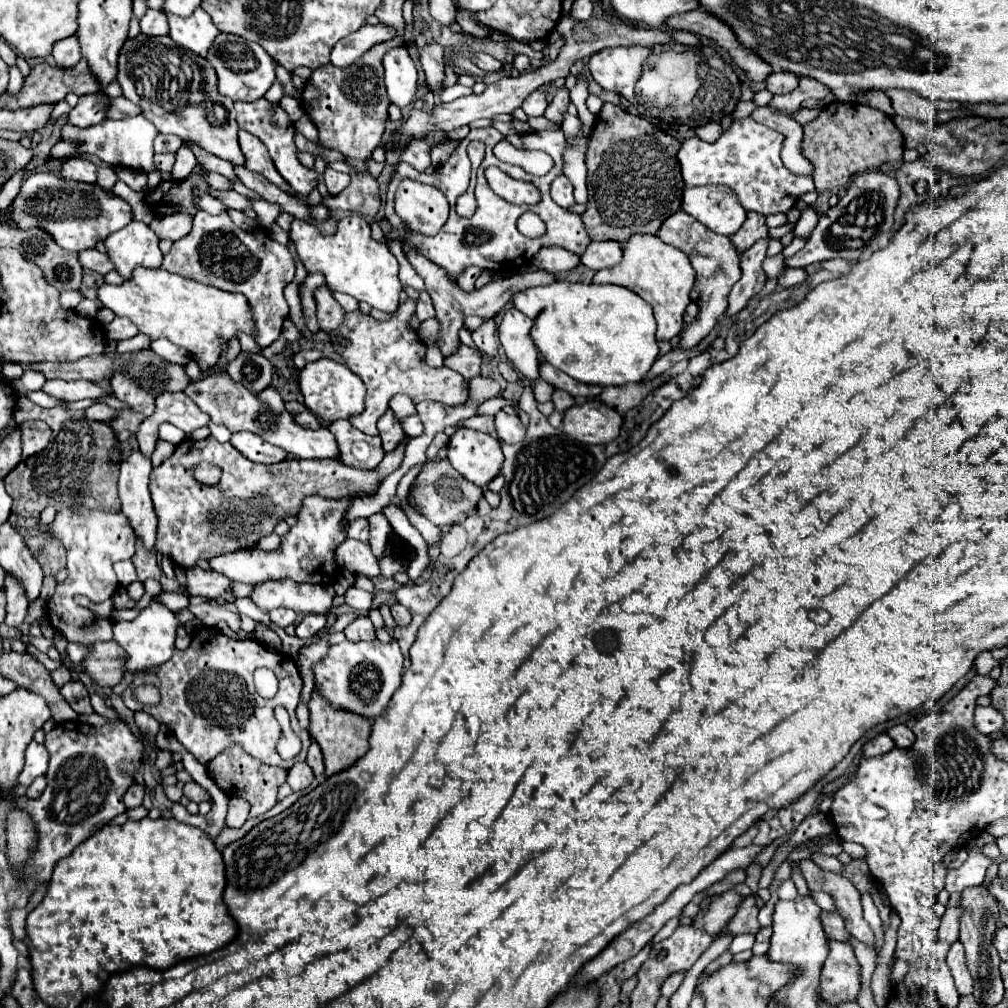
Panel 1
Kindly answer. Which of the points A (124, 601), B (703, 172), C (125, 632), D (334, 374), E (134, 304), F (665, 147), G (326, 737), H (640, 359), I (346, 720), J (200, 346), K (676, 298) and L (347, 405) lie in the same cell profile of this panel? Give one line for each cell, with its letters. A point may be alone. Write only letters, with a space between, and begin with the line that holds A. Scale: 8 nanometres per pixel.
A
B
C
D L
E J
F
G I
H
K

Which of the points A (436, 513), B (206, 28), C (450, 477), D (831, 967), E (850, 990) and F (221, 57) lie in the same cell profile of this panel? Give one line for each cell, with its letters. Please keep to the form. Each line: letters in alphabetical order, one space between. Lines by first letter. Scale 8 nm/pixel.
A C
B
D E
F

